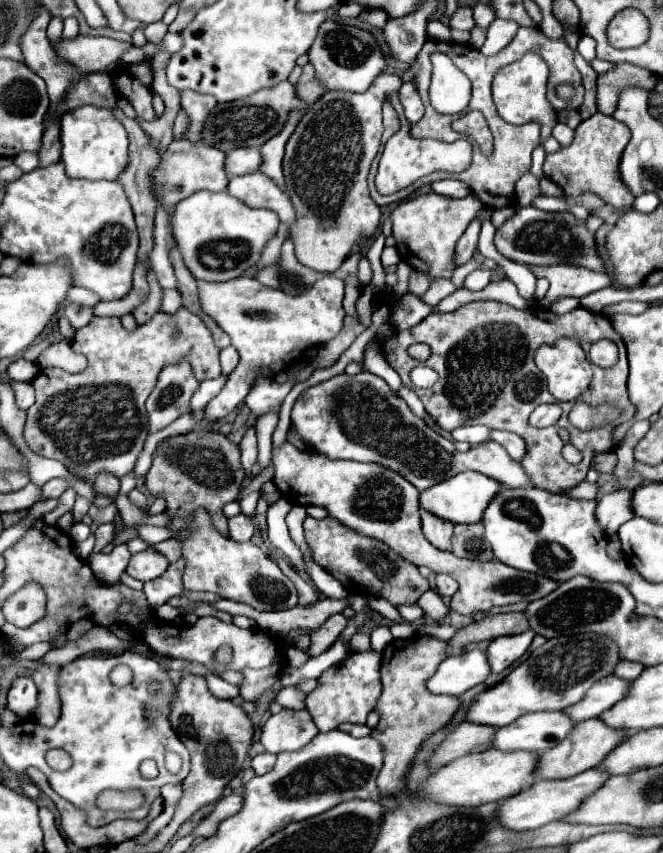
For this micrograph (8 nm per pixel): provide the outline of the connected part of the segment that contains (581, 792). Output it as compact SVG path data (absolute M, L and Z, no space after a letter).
M590 768L578 776L566 778L566 780L538 780L530 788L500 802L500 808L496 808L496 820L500 820L500 824L504 824L504 828L514 830L514 832L540 828L540 826L560 820L566 814L570 814L572 810L576 810L580 806L580 802L584 800L584 796L598 790L606 780L608 780L608 774L604 774L600 770L596 772L594 768Z

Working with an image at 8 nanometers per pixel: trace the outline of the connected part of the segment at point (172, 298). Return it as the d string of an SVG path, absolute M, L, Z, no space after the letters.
M164 290L162 312L166 312L166 314L176 314L180 306L182 306L182 300L180 300L178 290Z

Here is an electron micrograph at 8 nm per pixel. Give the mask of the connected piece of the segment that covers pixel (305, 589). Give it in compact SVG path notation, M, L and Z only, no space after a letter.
M270 556L276 564L278 564L278 568L292 580L292 584L296 586L296 590L298 590L298 598L300 598L300 604L310 604L310 602L314 602L314 600L318 600L318 592L316 592L316 588L310 584L310 582L306 582L304 578L300 578L300 574L284 560L284 558L280 558L280 556Z

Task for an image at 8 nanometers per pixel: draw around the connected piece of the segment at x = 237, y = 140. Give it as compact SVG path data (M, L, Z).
M280 82L272 88L258 90L246 98L226 102L226 104L216 104L216 108L208 114L208 120L204 122L204 130L200 134L200 142L220 148L222 152L230 152L232 148L242 148L242 146L262 146L266 140L276 136L290 110L306 110L306 104L296 98L294 86L290 82Z

